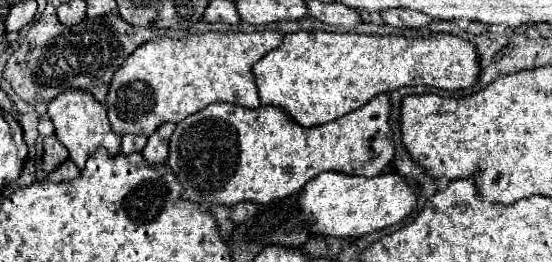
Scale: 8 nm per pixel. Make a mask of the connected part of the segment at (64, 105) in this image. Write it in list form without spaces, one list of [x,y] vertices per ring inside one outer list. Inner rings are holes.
[[[67,89],[61,95],[57,95],[49,107],[47,113],[55,125],[55,135],[59,141],[69,149],[71,159],[79,165],[79,169],[85,167],[85,161],[89,155],[95,153],[97,147],[105,147],[111,155],[119,153],[121,135],[113,133],[109,121],[107,121],[107,107],[103,103],[97,103],[93,95],[89,95],[85,89]]]

